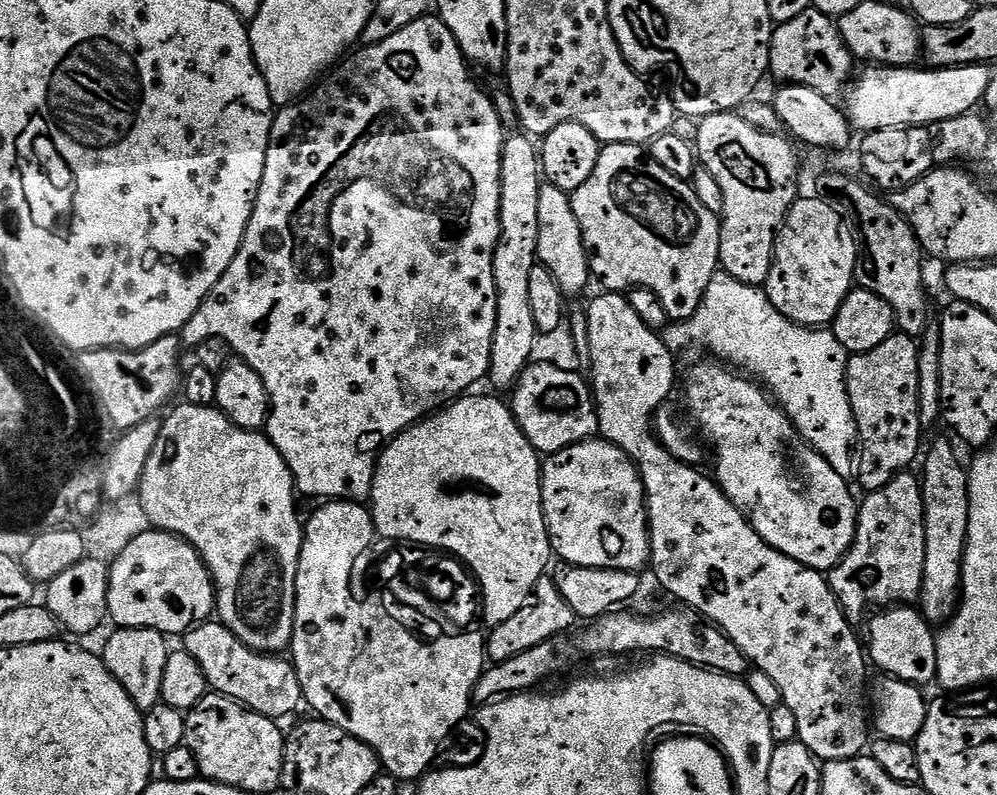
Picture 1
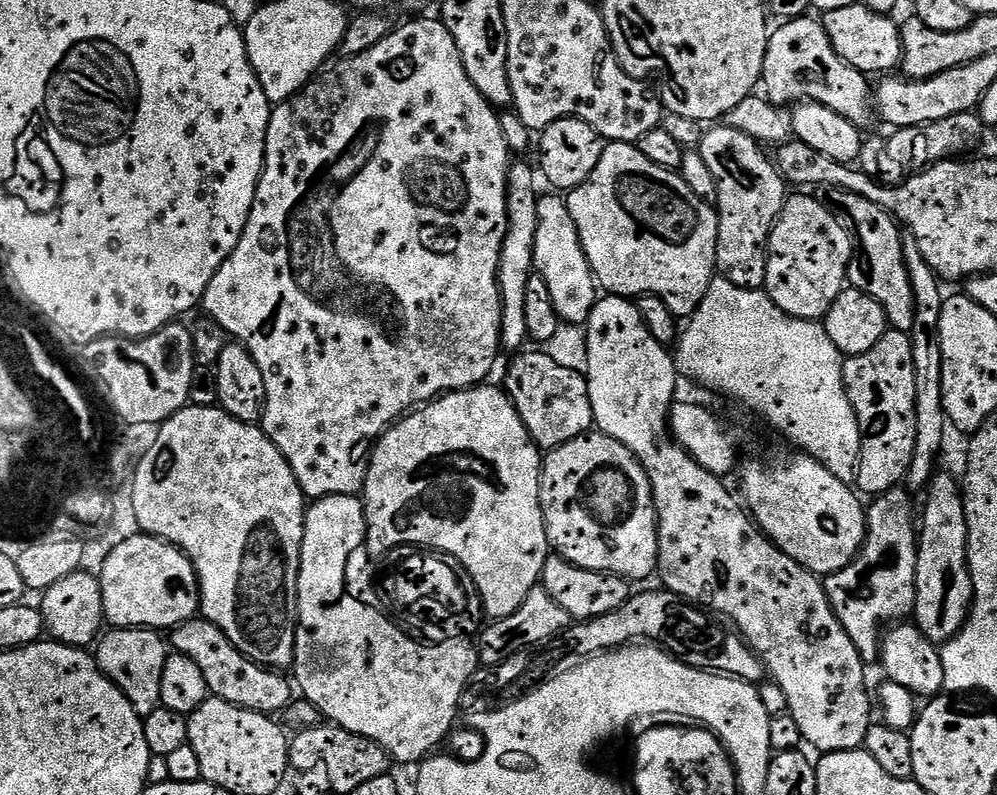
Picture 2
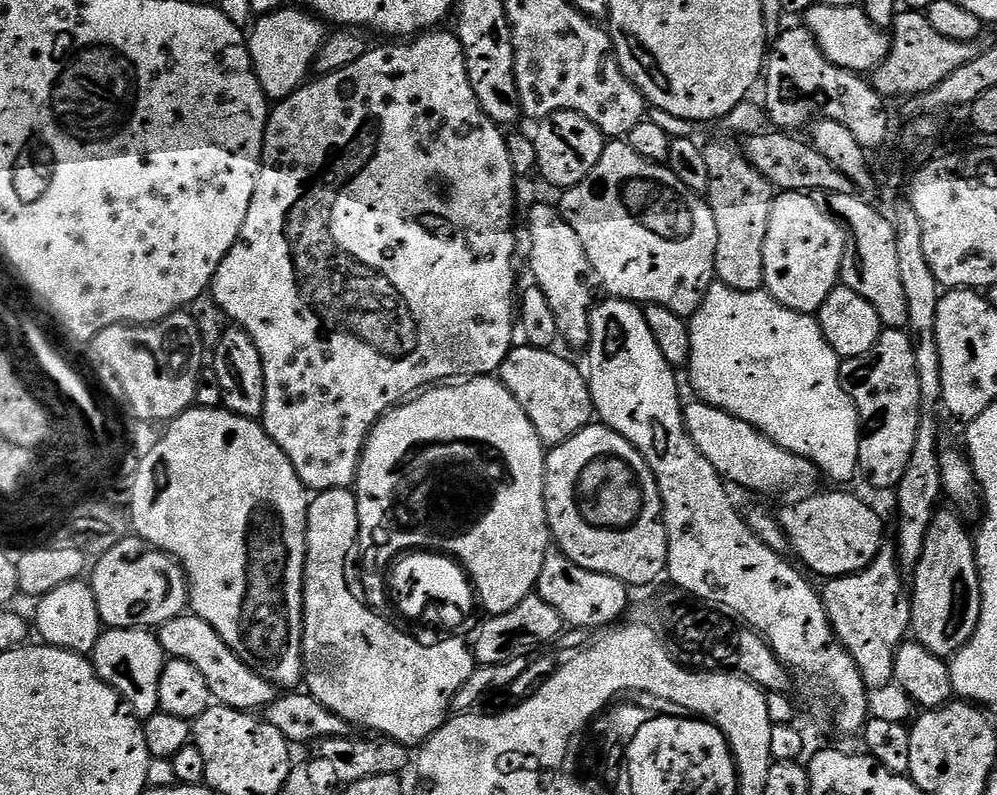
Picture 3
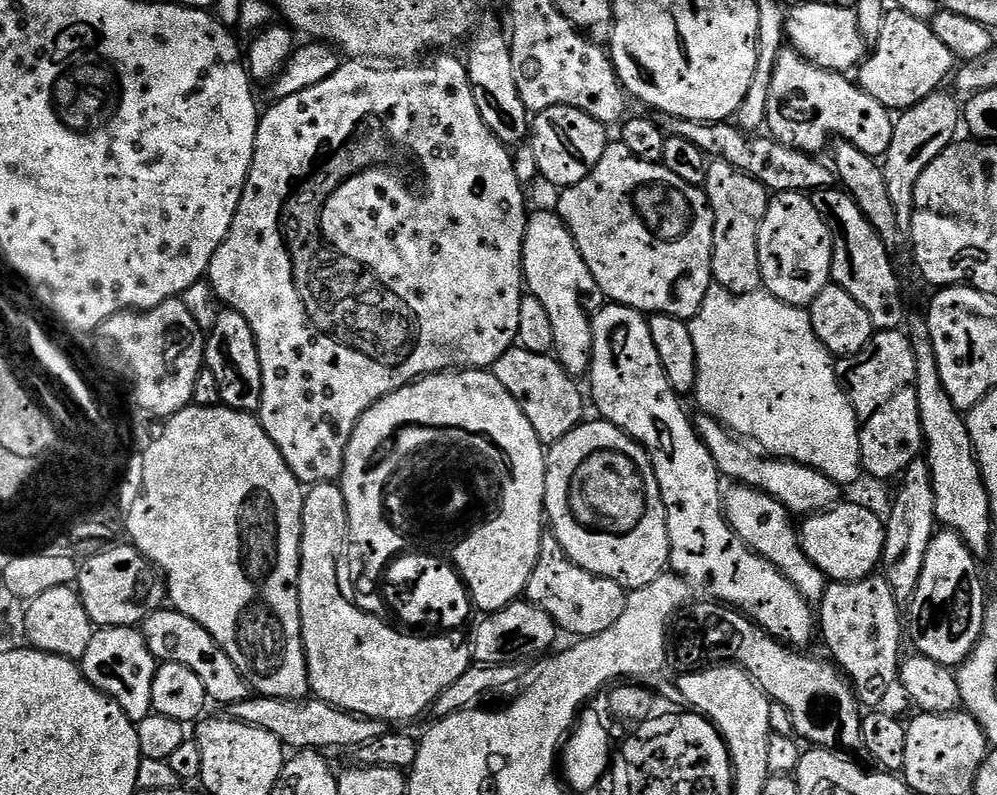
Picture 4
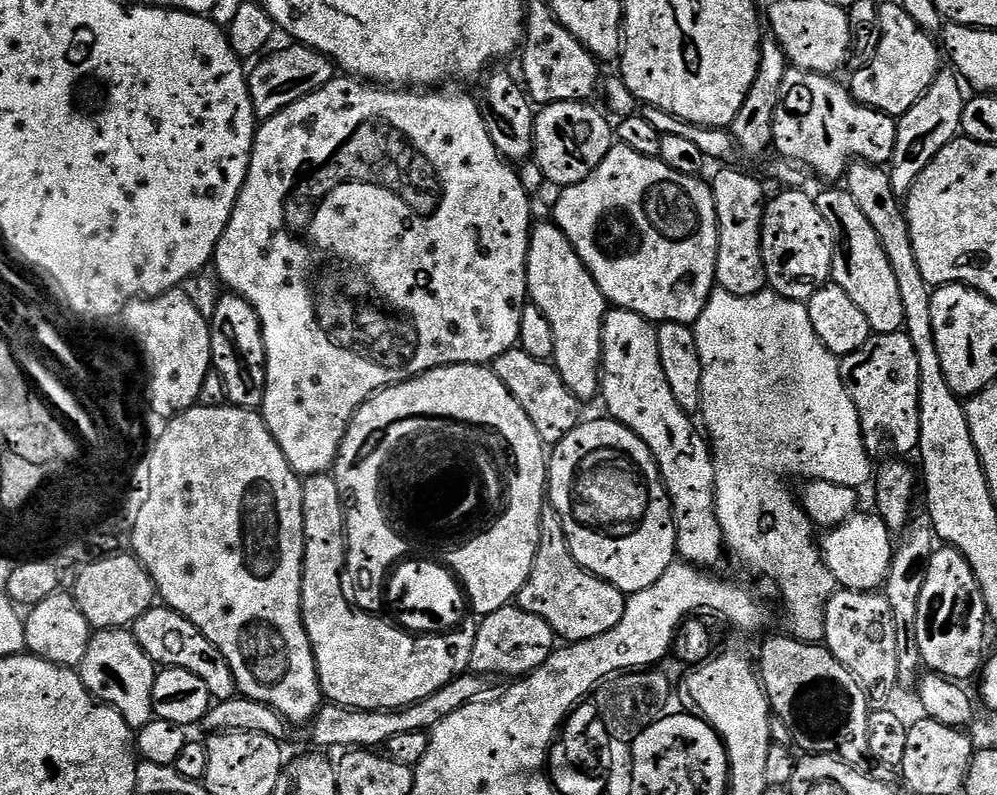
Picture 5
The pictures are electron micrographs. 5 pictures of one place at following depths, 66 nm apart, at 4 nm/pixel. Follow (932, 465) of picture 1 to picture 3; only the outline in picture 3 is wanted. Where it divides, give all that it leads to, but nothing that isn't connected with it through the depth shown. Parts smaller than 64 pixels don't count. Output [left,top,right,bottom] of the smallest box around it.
[910,511,980,658]

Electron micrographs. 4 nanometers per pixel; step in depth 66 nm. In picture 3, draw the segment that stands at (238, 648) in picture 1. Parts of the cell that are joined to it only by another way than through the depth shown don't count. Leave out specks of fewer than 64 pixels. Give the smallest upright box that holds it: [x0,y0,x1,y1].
[158,614,276,713]

